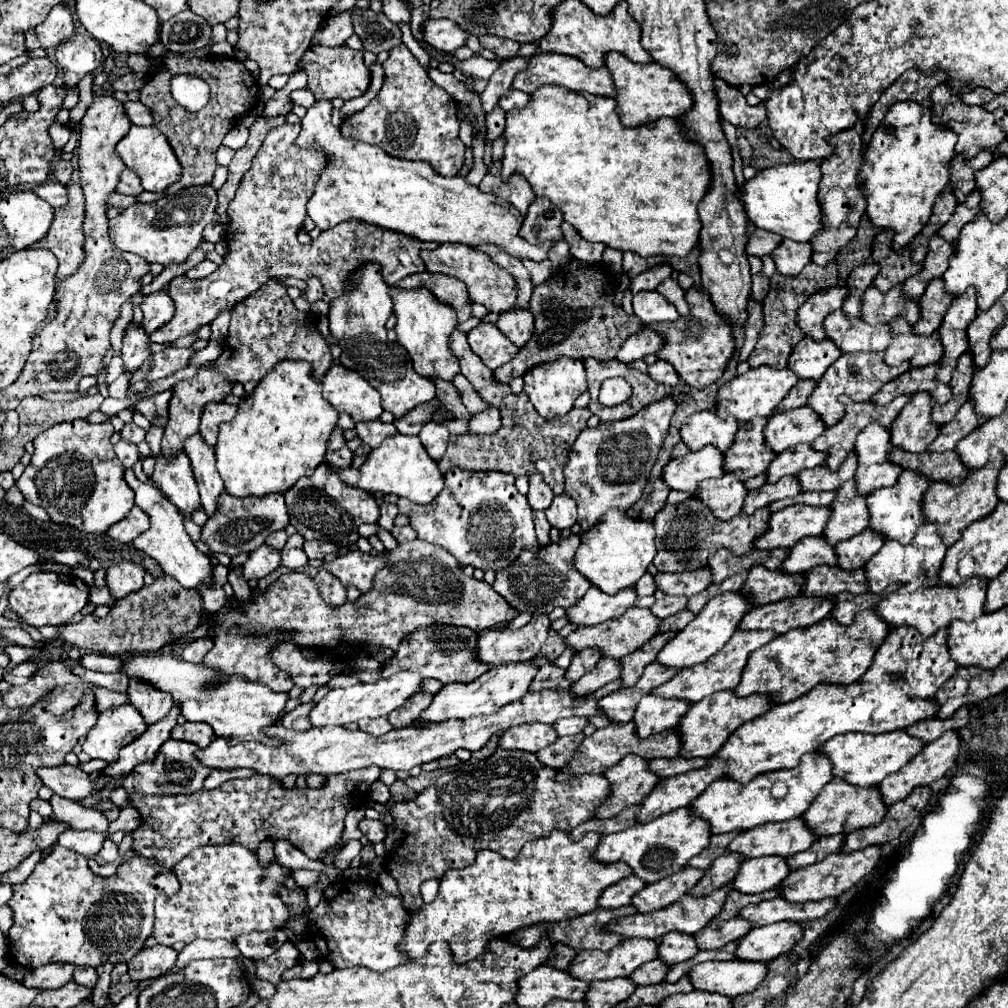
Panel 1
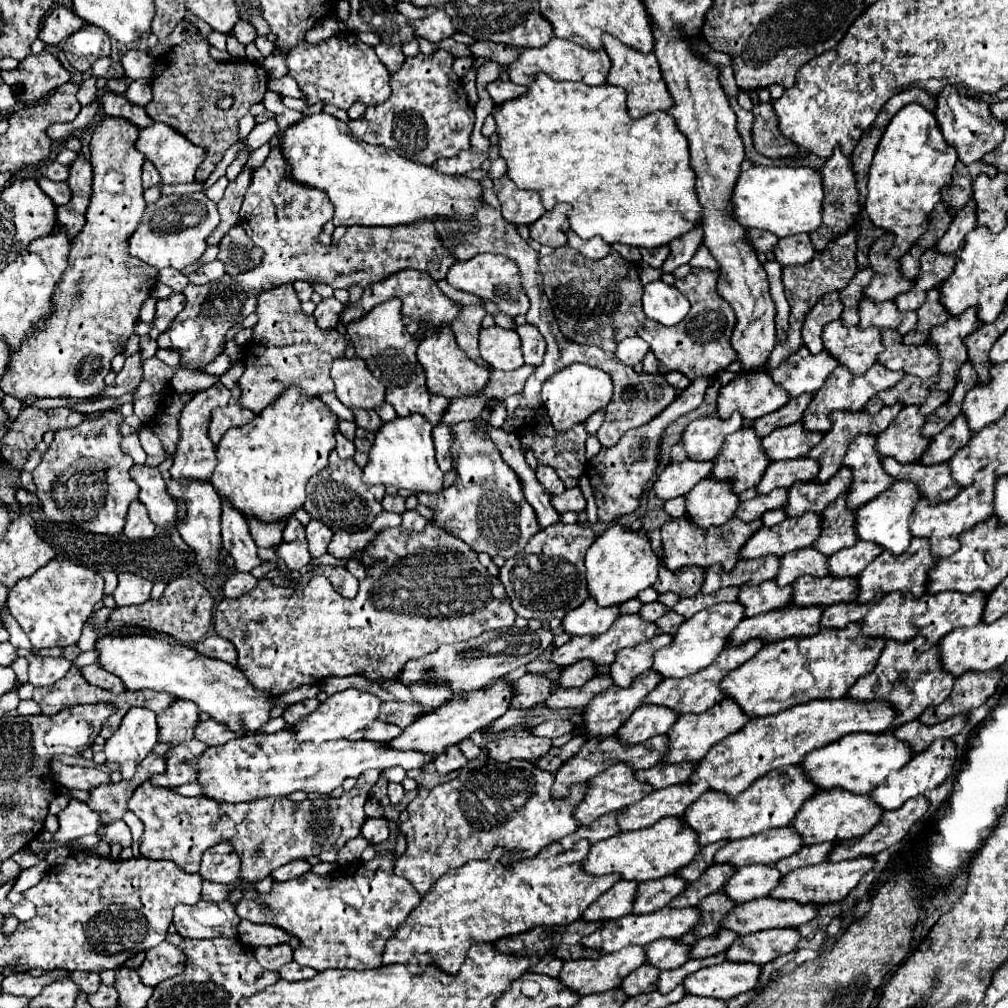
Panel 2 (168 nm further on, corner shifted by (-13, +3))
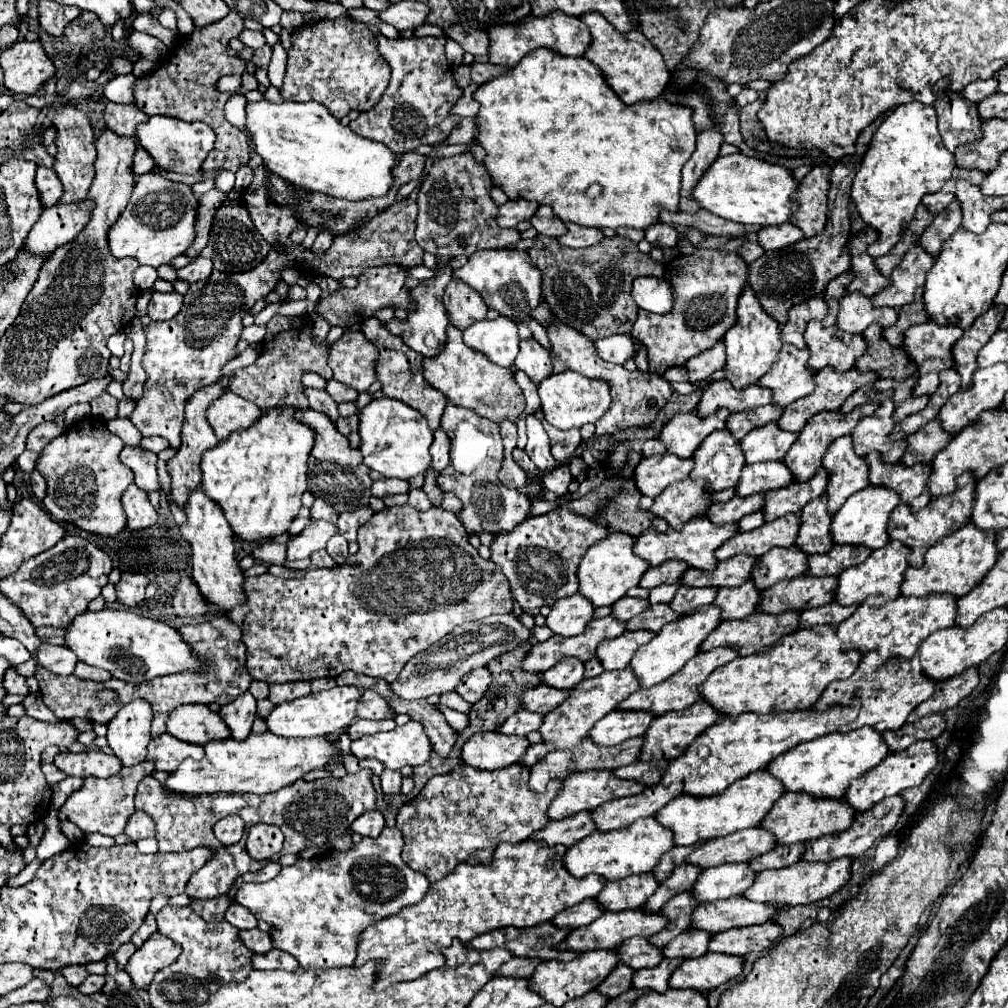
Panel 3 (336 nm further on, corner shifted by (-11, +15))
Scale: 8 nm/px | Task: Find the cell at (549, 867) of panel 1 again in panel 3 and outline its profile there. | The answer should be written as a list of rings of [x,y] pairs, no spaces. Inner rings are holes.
[[[527,839],[515,845],[501,843],[495,849],[491,869],[475,869],[467,863],[459,863],[453,873],[429,887],[421,903],[409,905],[407,909],[377,921],[371,929],[365,929],[363,939],[359,941],[355,967],[371,959],[379,959],[381,967],[379,983],[375,983],[377,989],[413,981],[423,973],[445,965],[441,947],[449,947],[451,939],[467,943],[477,935],[505,925],[531,927],[541,921],[551,921],[563,909],[573,907],[587,897],[597,897],[603,885],[605,879],[597,875],[587,875],[583,879],[573,877],[563,865],[563,855],[548,847],[545,841]]]

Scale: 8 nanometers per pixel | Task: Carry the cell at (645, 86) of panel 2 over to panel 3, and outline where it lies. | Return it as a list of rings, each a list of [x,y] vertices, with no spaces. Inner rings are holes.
[[[587,13],[587,17],[581,17],[581,21],[591,29],[591,35],[595,37],[595,45],[587,49],[585,57],[603,71],[607,83],[621,97],[623,103],[631,105],[637,101],[649,101],[663,95],[671,79],[671,71],[667,69],[659,49],[655,49],[655,45],[647,41],[647,37],[643,37],[641,31],[635,29],[633,33],[619,33],[599,13]]]

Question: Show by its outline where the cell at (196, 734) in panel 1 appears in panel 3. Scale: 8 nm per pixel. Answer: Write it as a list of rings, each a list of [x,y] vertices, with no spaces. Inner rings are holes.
[[[247,691],[239,695],[235,701],[221,707],[219,717],[225,721],[225,725],[231,729],[231,737],[241,741],[251,733],[251,723],[257,717],[255,713],[255,699]]]

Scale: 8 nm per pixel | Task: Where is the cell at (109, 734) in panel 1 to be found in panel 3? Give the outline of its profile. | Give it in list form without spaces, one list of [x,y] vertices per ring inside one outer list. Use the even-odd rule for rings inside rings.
[[[135,699],[119,709],[119,713],[107,725],[107,741],[113,753],[123,761],[123,765],[131,767],[147,757],[147,743],[151,741],[151,705],[145,699]]]

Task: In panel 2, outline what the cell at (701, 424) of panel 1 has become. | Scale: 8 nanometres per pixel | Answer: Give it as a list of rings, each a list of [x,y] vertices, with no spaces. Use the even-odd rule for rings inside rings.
[[[733,413],[727,421],[719,417],[701,417],[691,421],[681,433],[681,445],[687,453],[687,459],[693,461],[711,461],[721,449],[725,437],[743,427],[743,417]]]

